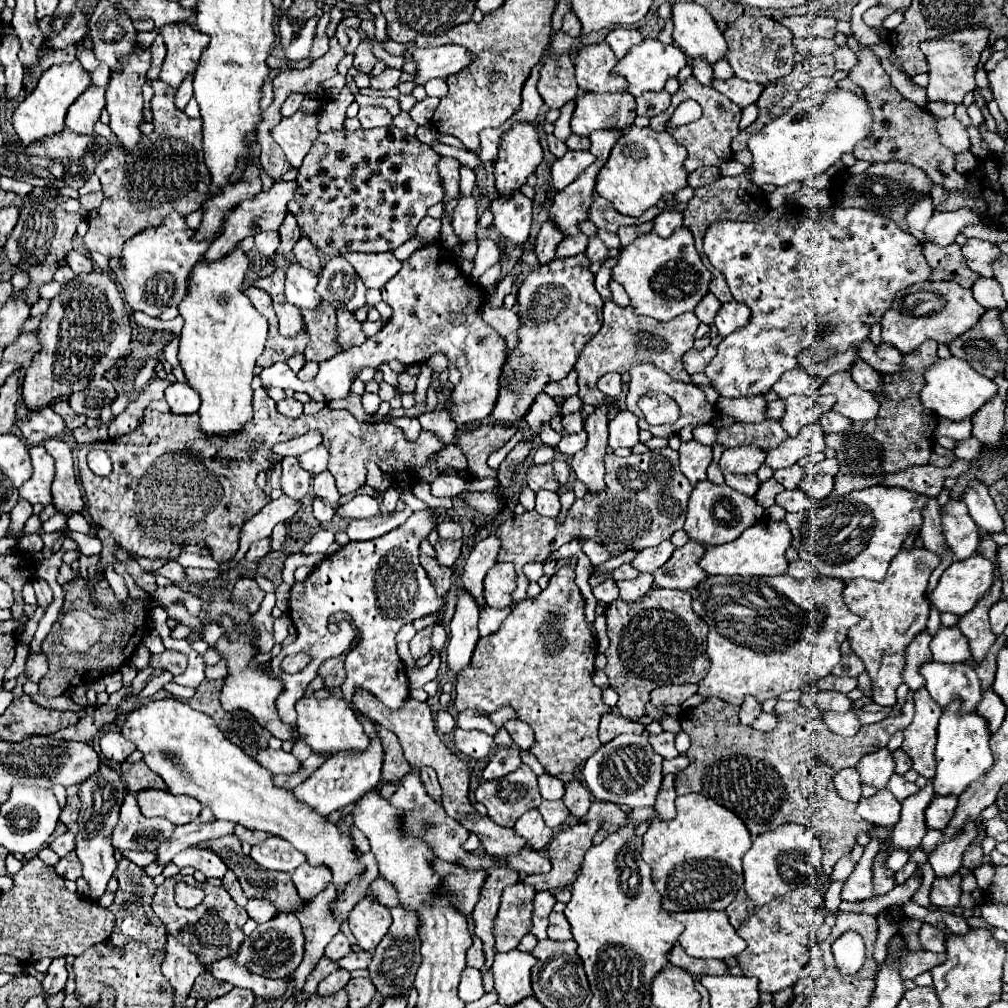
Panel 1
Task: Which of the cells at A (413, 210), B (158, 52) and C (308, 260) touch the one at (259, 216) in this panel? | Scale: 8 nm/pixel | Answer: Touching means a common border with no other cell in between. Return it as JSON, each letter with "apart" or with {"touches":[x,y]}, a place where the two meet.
{"A":{"touches":[293,195]},"B":"apart","C":"apart"}

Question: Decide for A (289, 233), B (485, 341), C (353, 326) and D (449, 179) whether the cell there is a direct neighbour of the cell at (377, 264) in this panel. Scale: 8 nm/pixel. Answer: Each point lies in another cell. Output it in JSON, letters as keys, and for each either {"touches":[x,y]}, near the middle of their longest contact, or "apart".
{"A":"apart","B":{"touches":[392,276]},"C":"apart","D":"apart"}

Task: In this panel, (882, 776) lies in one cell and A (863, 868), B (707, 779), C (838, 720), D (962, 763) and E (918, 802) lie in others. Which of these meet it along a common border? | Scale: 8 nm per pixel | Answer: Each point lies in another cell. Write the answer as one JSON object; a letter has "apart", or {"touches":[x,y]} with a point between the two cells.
{"A":"apart","B":{"touches":[868,754]},"C":"apart","D":"apart","E":"apart"}

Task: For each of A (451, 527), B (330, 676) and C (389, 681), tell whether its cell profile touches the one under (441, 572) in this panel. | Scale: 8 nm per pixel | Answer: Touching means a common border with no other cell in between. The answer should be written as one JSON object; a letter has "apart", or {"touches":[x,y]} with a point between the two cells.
{"A":"apart","B":"apart","C":{"touches":[429,577]}}

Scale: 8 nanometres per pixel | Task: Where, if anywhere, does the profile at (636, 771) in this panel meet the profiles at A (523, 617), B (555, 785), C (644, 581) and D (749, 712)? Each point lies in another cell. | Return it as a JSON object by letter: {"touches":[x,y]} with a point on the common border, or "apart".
{"A":{"touches":[592,754]},"B":"apart","C":"apart","D":"apart"}

